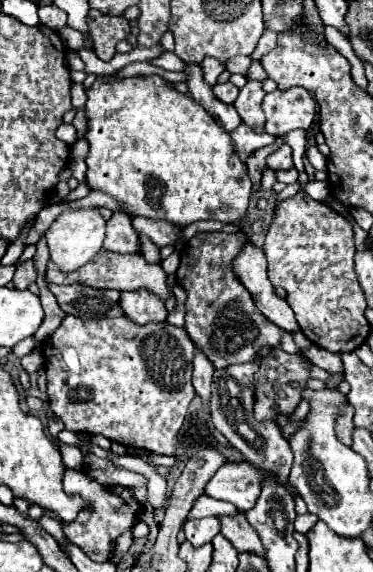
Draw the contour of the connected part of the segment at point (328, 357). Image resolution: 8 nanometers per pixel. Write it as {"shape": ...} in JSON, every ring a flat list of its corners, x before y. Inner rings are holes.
{"shape":[[316,345,308,347,302,351,302,355,308,357,308,361,312,361,314,365,326,369,328,373,344,373,342,369,342,361,340,361,340,353,332,353,332,351,326,351,326,349,320,349]]}

